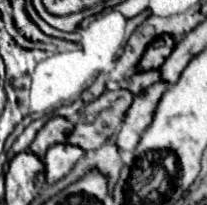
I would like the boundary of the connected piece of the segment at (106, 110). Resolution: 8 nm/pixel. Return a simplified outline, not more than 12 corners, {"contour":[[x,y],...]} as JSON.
{"contour":[[106,90],[86,104],[68,142],[98,150],[118,134],[132,94]]}

